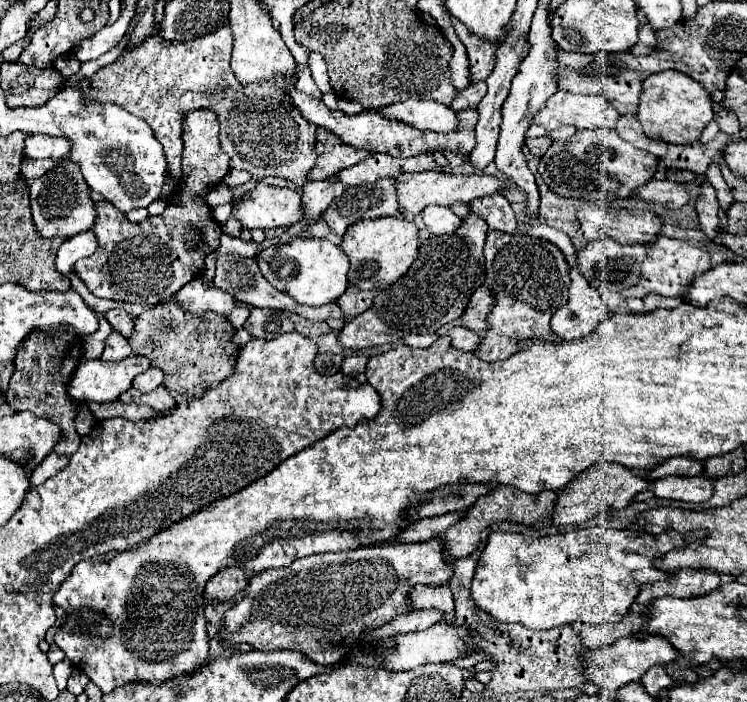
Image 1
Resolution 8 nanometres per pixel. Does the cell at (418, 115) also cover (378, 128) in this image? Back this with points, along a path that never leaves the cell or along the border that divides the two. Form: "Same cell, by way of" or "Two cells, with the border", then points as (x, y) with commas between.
Two cells, with the border (378, 110), (385, 120), (404, 122), (413, 128), (417, 128), (417, 130), (430, 130), (438, 133), (452, 132), (459, 128), (458, 115)

